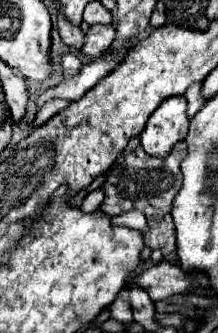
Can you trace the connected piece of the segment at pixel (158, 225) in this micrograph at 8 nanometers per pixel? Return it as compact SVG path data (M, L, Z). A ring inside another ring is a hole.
M177 143L169 157L149 157L141 147L131 151L127 157L119 161L109 173L105 183L101 185L105 199L101 203L101 211L105 215L117 215L125 211L141 211L147 217L147 229L143 231L145 245L149 249L161 249L163 253L175 253L175 227L171 219L171 203L181 187L181 161L187 155L187 143Z

